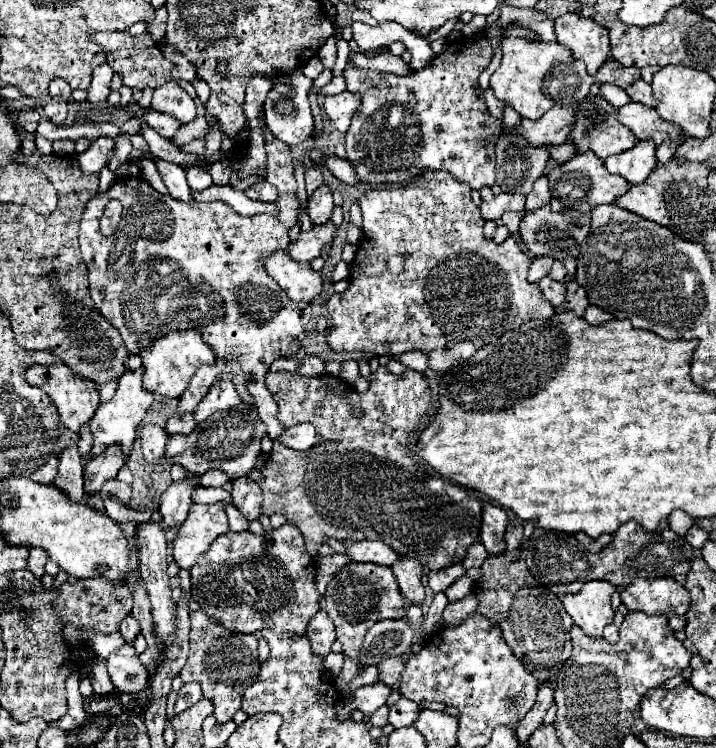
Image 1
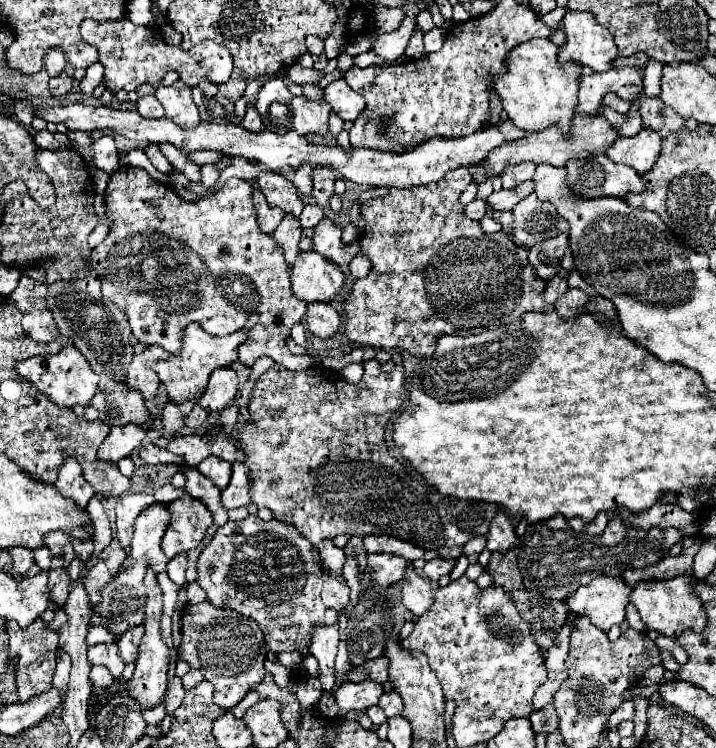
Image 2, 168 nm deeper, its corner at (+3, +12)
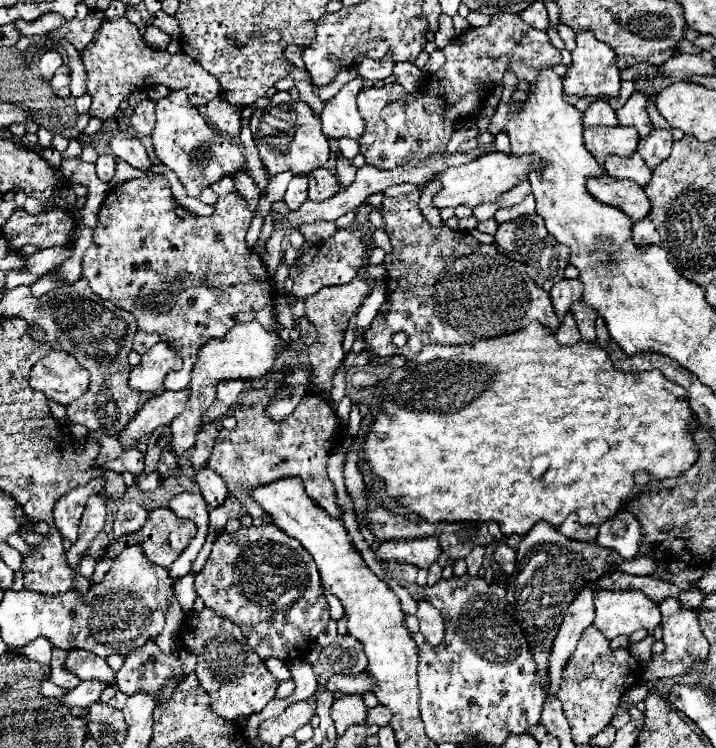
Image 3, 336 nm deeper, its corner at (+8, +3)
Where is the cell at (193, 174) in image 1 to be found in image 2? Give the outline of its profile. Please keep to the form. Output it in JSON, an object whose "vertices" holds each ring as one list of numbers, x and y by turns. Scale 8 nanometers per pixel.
{"vertices":[[205,164,205,166,201,166,201,172,203,172,203,184,207,186,207,188,213,188,215,186,215,182,219,180,219,170,217,170,217,166,215,164]]}

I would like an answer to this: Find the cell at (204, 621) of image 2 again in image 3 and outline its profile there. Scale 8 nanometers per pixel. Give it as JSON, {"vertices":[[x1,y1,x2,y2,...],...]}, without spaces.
{"vertices":[[202,609,200,613,192,611,188,617,190,619,186,621,192,623,182,623,180,641,198,657,196,677,212,699,212,711,232,721,262,711,274,697,278,681,270,675,264,661,248,647,242,629,236,623,214,615,210,609]]}

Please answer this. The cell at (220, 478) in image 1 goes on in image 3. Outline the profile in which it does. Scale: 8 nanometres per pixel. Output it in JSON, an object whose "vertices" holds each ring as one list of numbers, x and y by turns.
{"vertices":[[206,467,206,469,196,471,194,479,200,485,202,495,204,495,204,499,206,499,210,509,214,509,214,507,224,503,224,499,228,495,228,489,224,489,224,479,220,479,218,473,214,473,210,467]]}

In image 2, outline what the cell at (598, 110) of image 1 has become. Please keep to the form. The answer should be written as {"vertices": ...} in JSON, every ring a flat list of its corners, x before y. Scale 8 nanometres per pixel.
{"vertices":[[635,104,631,108,631,118,627,114,619,114,619,112,611,110,611,108,603,108,601,116,605,116,621,132,621,136,637,136,641,132,641,128,643,128,643,120,641,120,639,108]]}

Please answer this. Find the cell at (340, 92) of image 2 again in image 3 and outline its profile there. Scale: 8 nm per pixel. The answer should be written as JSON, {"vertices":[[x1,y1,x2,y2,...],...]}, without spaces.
{"vertices":[[354,79,346,83,330,101,324,103,320,121,326,137,358,139,362,135,364,121,356,105,356,95,360,89,362,89,362,79]]}

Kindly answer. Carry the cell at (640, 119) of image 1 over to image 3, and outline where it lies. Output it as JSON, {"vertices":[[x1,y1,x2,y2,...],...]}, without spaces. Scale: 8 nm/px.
{"vertices":[[598,99,584,111,582,123,584,123,584,127,596,127,596,125,610,125,612,127,614,125,614,109,606,101]]}

